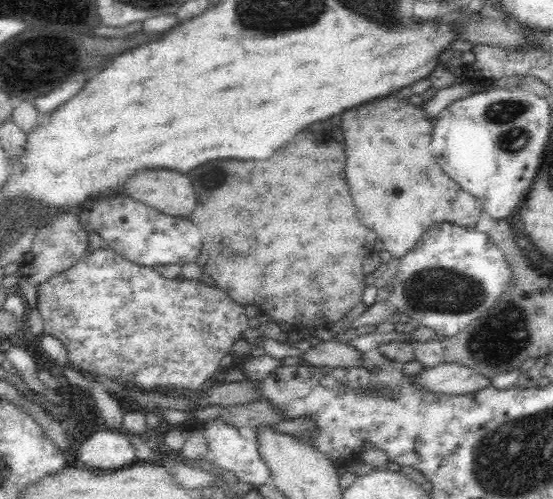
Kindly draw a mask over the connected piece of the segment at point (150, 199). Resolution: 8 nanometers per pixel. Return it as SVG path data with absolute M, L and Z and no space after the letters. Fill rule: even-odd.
M143 170L125 185L124 194L169 216L190 219L198 199L188 175Z

